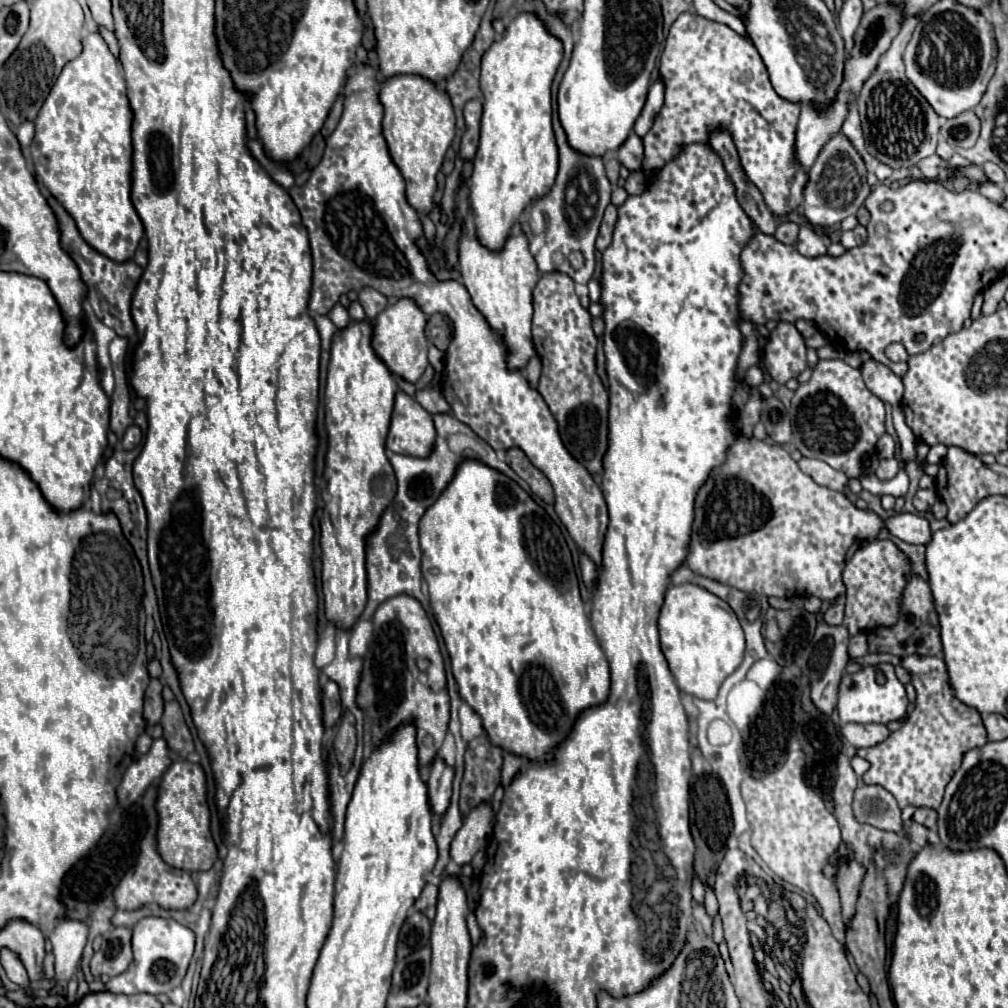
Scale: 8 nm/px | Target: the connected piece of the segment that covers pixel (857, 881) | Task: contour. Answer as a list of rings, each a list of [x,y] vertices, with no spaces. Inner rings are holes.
[[[840,868],[838,890],[840,890],[840,900],[842,900],[842,918],[846,926],[850,924],[854,916],[864,874],[866,874],[866,868]]]

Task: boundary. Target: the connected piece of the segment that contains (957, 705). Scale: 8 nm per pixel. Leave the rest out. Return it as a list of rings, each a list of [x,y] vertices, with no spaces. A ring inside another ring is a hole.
[[[912,654],[902,658],[902,666],[912,674],[916,708],[908,722],[900,730],[892,732],[888,740],[872,748],[858,750],[858,756],[872,764],[864,774],[864,784],[884,786],[896,798],[900,808],[914,804],[936,810],[942,802],[946,782],[950,782],[962,764],[962,756],[972,748],[984,746],[988,736],[980,712],[954,696],[944,658]]]

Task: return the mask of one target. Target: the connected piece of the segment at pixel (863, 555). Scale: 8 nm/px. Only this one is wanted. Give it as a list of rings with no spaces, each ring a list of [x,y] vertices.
[[[872,540],[868,546],[858,548],[842,572],[846,586],[846,610],[844,626],[854,636],[864,630],[874,630],[874,626],[894,626],[900,614],[902,590],[912,574],[910,558],[892,540]]]

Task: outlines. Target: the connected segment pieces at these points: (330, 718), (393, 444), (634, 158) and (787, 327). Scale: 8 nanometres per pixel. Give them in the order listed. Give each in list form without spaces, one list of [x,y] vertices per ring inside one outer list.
[[[326,680],[322,686],[322,706],[324,706],[324,726],[330,728],[332,724],[336,724],[338,720],[338,702],[340,702],[340,694],[338,694],[338,684]]]
[[[398,392],[386,446],[396,454],[424,458],[432,450],[434,438],[436,430],[430,412],[426,412],[406,392]]]
[[[634,132],[626,138],[626,142],[618,148],[618,160],[628,168],[628,170],[638,170],[642,164],[642,140]]]
[[[778,322],[766,342],[764,362],[770,376],[780,384],[786,384],[790,378],[798,378],[798,374],[808,366],[806,344],[794,324]]]

